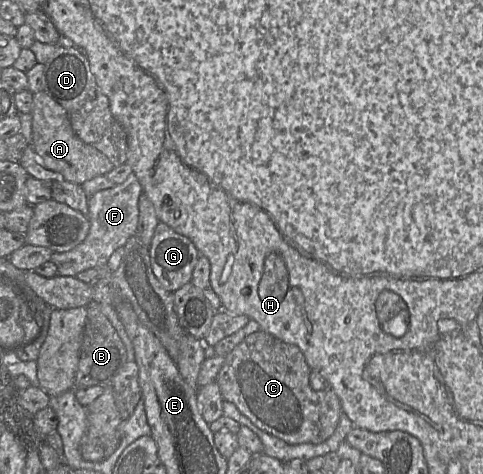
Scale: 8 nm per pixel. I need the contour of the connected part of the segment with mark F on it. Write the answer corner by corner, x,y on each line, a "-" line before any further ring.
132,172
122,184
99,191
88,198
87,217
90,228
85,240
74,249
53,253
52,261
58,270
58,275
76,277
78,273
94,267
106,267
112,253
124,247
127,240
136,234
139,221
139,198
143,193
138,178

